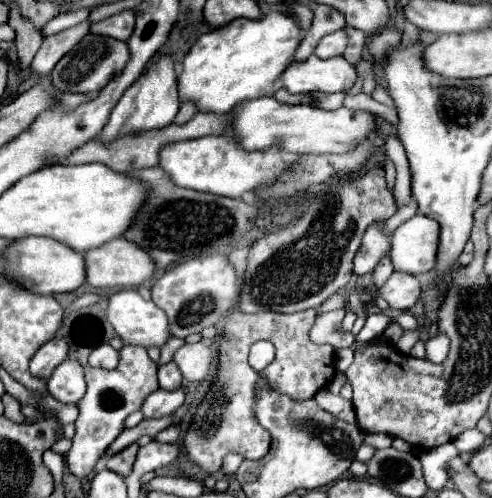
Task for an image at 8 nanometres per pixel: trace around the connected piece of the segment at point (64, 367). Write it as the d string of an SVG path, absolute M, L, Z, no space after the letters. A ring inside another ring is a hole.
M75 360L61 362L51 378L47 380L49 394L63 402L63 404L77 404L85 394L85 380L83 380L83 368Z

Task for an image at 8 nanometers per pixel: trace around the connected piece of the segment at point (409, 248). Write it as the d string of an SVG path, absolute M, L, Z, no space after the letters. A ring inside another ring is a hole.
M413 216L391 234L391 262L397 272L423 274L433 268L439 224L427 216Z

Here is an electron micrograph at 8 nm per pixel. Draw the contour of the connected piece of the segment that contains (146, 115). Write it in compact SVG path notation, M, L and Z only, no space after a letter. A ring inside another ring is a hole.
M165 54L159 56L157 60L153 60L145 74L135 80L125 94L121 96L121 100L117 102L117 106L111 112L111 118L107 122L107 126L103 128L99 140L115 140L123 134L129 132L143 132L143 130L153 130L153 128L163 128L167 124L171 124L179 112L179 92L177 92L177 70L175 70L175 58Z

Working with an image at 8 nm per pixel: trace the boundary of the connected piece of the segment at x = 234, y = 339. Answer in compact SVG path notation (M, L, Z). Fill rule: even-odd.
M305 310L295 314L245 314L233 312L225 318L223 336L219 338L219 372L217 380L207 392L203 404L197 408L191 428L185 434L185 450L189 458L199 464L205 472L215 474L221 468L225 454L239 452L247 460L261 460L269 448L269 432L257 422L253 406L255 406L255 390L259 380L267 380L273 390L287 394L293 400L309 400L321 388L325 388L335 376L335 352L333 346L313 344L309 338L309 330L315 324L317 310ZM259 340L269 340L277 354L275 360L263 370L255 372L247 364L251 344Z

